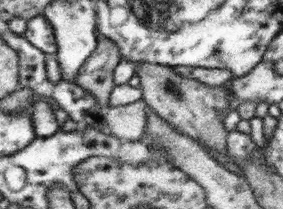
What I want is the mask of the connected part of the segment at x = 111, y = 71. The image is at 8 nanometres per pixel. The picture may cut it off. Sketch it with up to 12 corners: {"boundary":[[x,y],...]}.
{"boundary":[[108,37],[82,65],[76,85],[108,111],[120,47]]}

